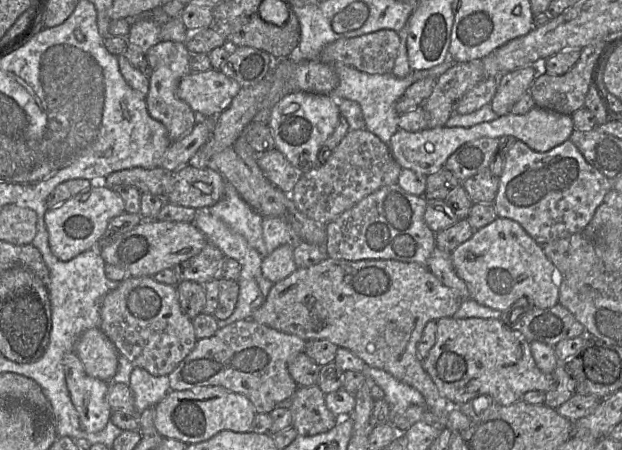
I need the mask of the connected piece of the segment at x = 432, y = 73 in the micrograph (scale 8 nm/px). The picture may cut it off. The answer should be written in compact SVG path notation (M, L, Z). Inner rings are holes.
M446 60L442 64L430 69L420 71L412 70L411 73L404 78L398 78L391 73L369 74L342 63L330 65L333 66L339 78L339 83L332 92L332 96L335 99L349 99L357 102L363 112L365 129L376 135L389 146L391 137L399 129L400 115L396 112L395 106L407 88L414 82L426 77L438 79L453 65L453 62Z

